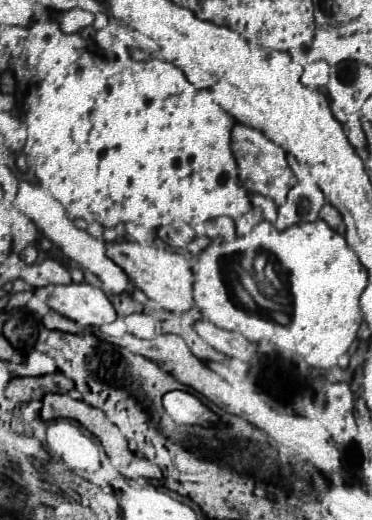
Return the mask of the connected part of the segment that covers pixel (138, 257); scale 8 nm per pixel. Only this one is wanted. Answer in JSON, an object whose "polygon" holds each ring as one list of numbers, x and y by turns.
{"polygon":[[107,242,107,256,125,270,129,276,129,282,143,290,149,300,153,300,157,306,169,312,187,312,195,300,193,300,193,272,191,262,179,252,163,250,155,246,141,246,137,242]]}

